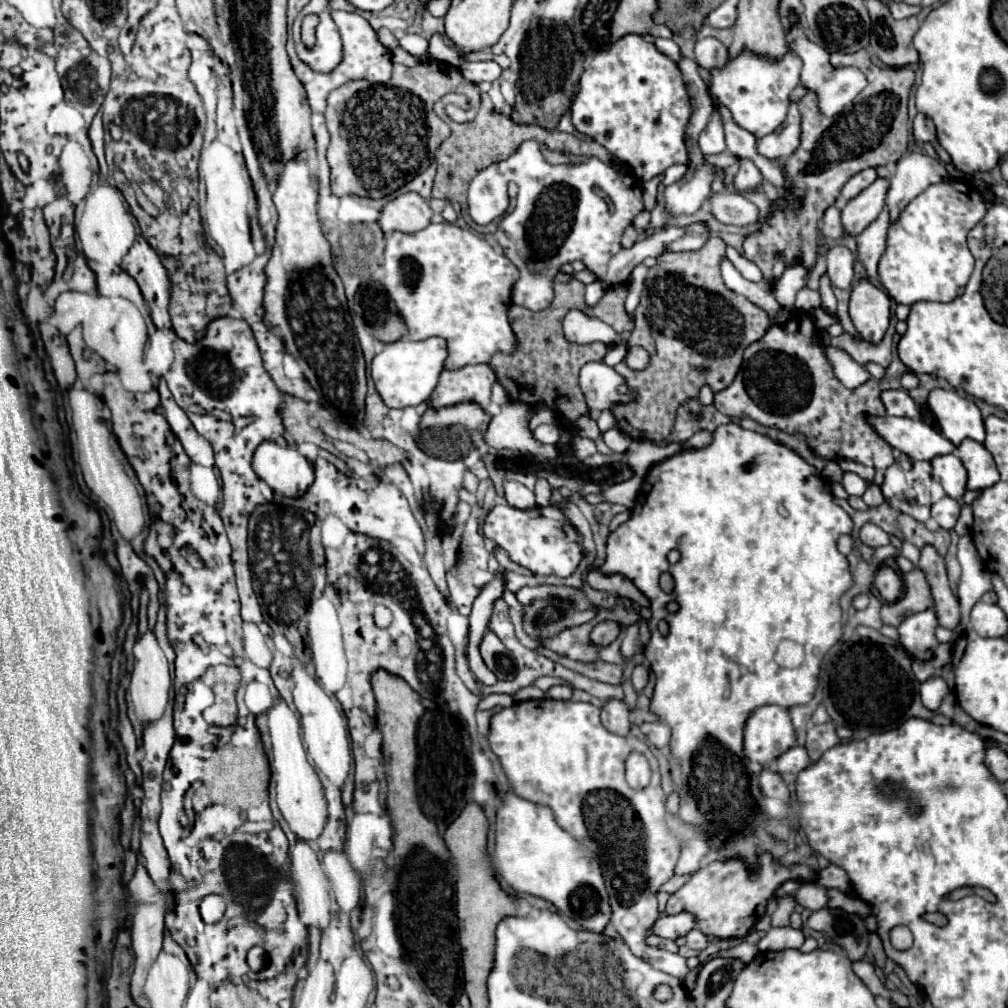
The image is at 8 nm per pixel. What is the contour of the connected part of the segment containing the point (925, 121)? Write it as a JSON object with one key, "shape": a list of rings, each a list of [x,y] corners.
{"shape":[[[920,114],[914,118],[914,132],[912,132],[914,140],[916,142],[932,142],[936,138],[936,128],[934,128],[934,122],[926,116],[926,114]]]}

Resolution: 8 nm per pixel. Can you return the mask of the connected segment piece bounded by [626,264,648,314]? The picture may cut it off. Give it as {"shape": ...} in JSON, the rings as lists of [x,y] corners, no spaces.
{"shape":[[[644,264],[636,266],[636,270],[632,270],[632,274],[628,276],[626,280],[626,290],[628,290],[628,296],[626,296],[626,310],[632,314],[640,302],[640,294],[642,294],[642,286],[644,286],[644,280],[646,280],[646,272],[648,268]]]}

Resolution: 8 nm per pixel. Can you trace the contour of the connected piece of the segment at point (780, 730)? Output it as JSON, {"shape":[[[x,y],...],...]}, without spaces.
{"shape":[[[758,706],[744,724],[744,754],[758,764],[774,762],[796,744],[790,714],[782,706]]]}

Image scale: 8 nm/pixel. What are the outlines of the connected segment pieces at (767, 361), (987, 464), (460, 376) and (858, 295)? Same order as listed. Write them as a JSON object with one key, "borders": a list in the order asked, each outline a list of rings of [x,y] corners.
{"borders":[[[[796,312],[792,320],[768,330],[764,338],[752,342],[744,350],[740,372],[728,388],[716,392],[714,406],[730,418],[748,416],[764,426],[800,432],[814,446],[816,454],[828,460],[848,458],[872,466],[876,470],[876,484],[882,484],[884,470],[894,464],[890,444],[864,420],[866,412],[876,416],[886,414],[878,380],[870,378],[854,390],[844,388],[826,362],[822,348],[816,342],[814,322],[806,312],[800,312],[800,320]]],[[[968,438],[954,450],[954,454],[964,462],[964,468],[968,470],[968,490],[984,490],[998,482],[1000,476],[996,470],[996,462],[986,446]]],[[[488,364],[464,366],[460,370],[444,370],[432,394],[432,406],[440,408],[474,400],[480,406],[488,408],[490,388],[494,380],[496,380],[494,370]]],[[[862,278],[852,286],[850,292],[850,318],[858,334],[878,344],[888,328],[890,318],[890,298],[884,290],[876,288],[870,280]]]]}

